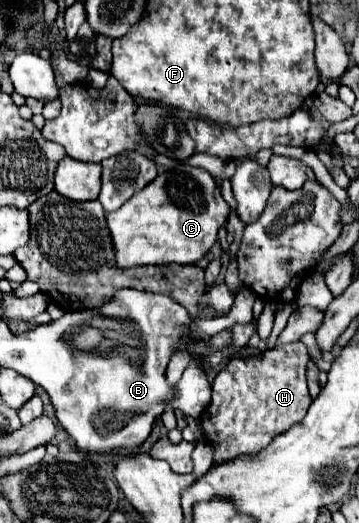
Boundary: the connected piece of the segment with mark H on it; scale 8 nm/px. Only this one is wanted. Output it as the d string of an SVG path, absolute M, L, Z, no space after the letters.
M296 341L260 355L230 359L212 383L210 407L202 413L204 439L216 449L214 461L222 463L238 455L252 455L268 447L272 439L300 423L312 403L306 387L308 349Z

